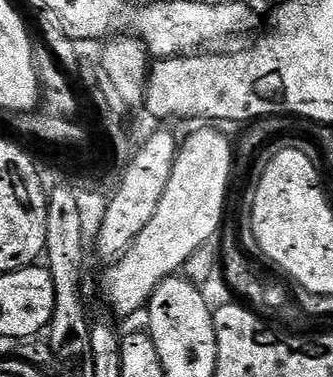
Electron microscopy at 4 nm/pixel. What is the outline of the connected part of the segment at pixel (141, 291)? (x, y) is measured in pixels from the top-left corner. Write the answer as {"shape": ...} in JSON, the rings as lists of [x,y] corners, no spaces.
{"shape":[[[203,126],[200,132],[195,132],[187,141],[182,141],[182,144],[178,147],[175,153],[175,165],[173,166],[173,174],[169,174],[169,182],[165,186],[165,194],[161,198],[161,202],[157,206],[157,214],[153,214],[153,218],[149,218],[149,226],[145,226],[145,230],[141,230],[141,234],[137,234],[135,243],[132,244],[131,248],[123,256],[120,256],[118,260],[114,261],[110,265],[111,268],[103,276],[103,288],[107,291],[107,296],[111,299],[111,308],[119,316],[131,316],[135,311],[142,309],[146,305],[147,301],[150,300],[151,295],[157,290],[157,286],[163,280],[169,279],[169,277],[176,275],[184,267],[187,259],[198,251],[199,248],[206,248],[212,243],[210,241],[216,239],[217,233],[220,231],[221,225],[225,219],[225,213],[223,213],[223,207],[227,204],[227,183],[231,180],[231,172],[233,173],[233,144],[226,140],[219,132],[214,132],[214,127]]]}

